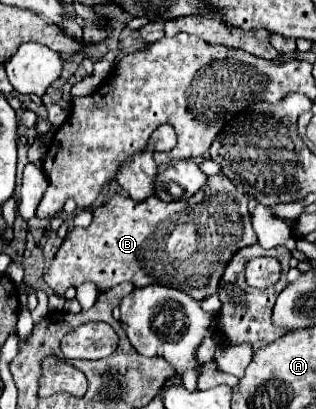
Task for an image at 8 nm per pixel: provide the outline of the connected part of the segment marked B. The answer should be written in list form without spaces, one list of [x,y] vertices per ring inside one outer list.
[[[223,173],[211,175],[193,197],[171,203],[157,197],[137,203],[131,197],[113,195],[105,205],[93,209],[93,223],[89,227],[69,231],[43,281],[57,295],[85,281],[93,281],[99,291],[109,291],[129,281],[135,287],[153,283],[175,287],[203,301],[217,293],[231,257],[255,243],[247,203],[247,197]]]

